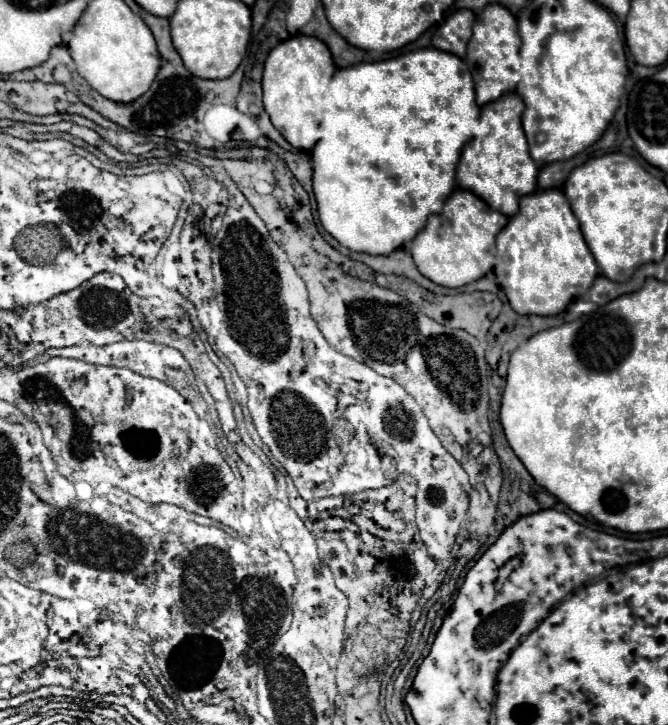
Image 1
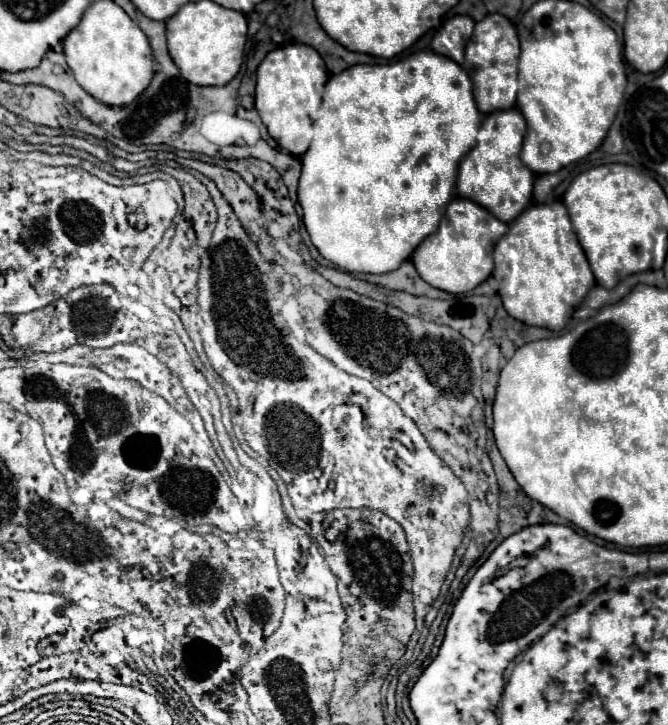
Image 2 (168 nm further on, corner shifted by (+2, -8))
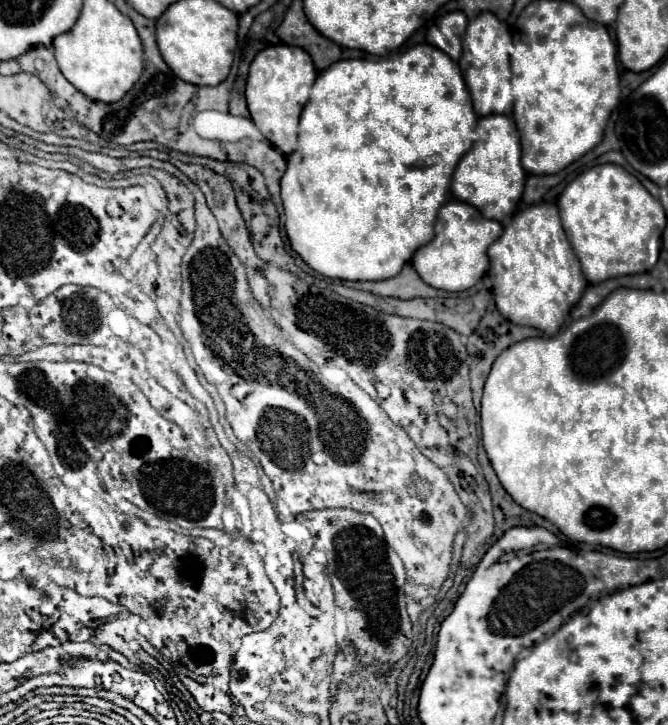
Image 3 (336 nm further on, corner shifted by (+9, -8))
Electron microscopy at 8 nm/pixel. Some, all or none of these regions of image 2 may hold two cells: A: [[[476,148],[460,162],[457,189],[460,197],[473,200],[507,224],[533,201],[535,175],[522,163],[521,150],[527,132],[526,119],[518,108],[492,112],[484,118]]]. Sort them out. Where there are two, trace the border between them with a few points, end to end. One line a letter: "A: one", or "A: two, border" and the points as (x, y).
A: one

